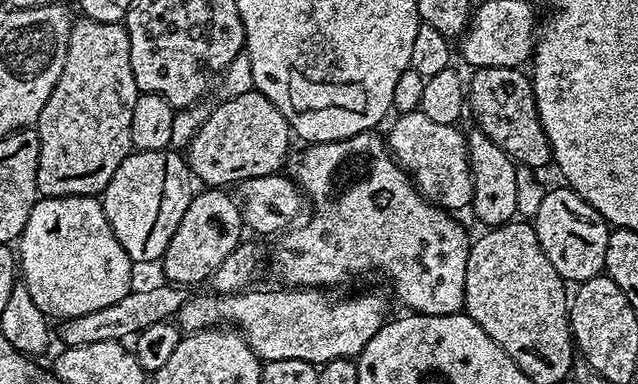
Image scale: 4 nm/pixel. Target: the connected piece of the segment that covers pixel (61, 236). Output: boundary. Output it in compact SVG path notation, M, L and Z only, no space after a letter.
M97 197L37 199L18 241L18 272L26 290L30 290L30 298L45 316L82 316L113 306L133 290L132 271L132 259L112 233L103 203Z

